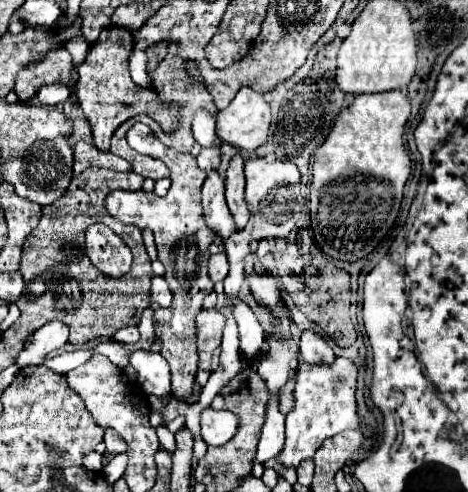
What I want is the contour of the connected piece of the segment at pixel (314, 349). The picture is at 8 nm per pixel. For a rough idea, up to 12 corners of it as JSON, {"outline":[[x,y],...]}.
{"outline":[[312,329],[300,335],[300,361],[332,363],[334,351]]}

